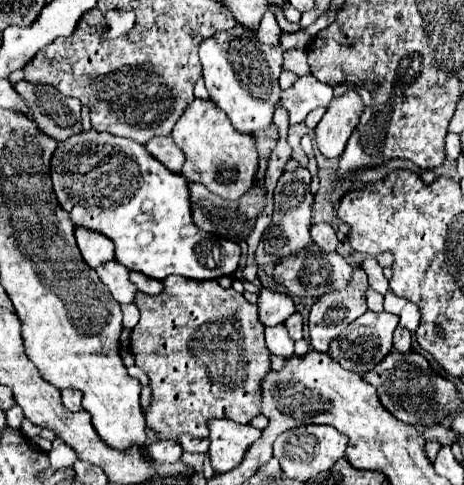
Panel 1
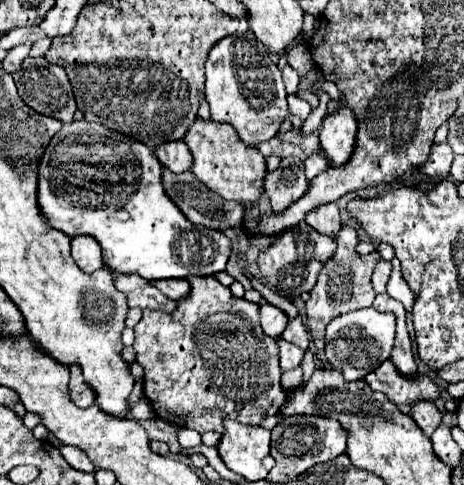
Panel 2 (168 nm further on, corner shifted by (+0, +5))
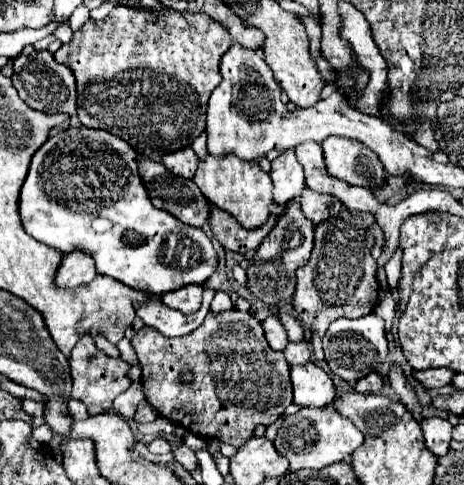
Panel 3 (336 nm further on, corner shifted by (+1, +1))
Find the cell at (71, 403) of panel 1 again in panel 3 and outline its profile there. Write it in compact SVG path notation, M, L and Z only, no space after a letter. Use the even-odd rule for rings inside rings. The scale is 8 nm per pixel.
M83 336L75 344L69 358L69 366L71 366L71 378L73 378L73 398L81 400L87 406L89 414L107 412L113 400L131 386L129 364L123 362L121 358L109 358L105 352L97 350L91 336Z

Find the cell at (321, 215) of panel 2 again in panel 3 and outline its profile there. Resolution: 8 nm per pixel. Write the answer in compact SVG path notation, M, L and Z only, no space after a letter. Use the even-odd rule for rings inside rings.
M305 186L303 194L301 194L301 208L303 208L303 214L313 224L319 224L319 222L327 220L329 216L337 216L341 210L341 202L329 194L313 192L311 188Z

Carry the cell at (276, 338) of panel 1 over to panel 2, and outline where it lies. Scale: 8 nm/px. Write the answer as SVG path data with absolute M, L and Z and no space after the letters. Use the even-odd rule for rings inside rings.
M274 338L274 340L276 340L278 350L280 350L280 366L284 370L290 370L290 368L300 366L300 360L304 356L304 350L298 348L296 344L290 344L290 342L282 340L282 338Z

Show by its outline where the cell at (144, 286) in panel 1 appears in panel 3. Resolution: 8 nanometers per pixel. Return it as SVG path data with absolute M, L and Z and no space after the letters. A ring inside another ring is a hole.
M191 284L189 288L179 288L177 292L165 292L161 296L161 300L173 310L193 314L193 312L197 312L201 308L203 288L199 284Z

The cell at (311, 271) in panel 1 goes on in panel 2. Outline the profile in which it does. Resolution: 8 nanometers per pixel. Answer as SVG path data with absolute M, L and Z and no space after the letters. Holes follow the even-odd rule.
M300 222L298 226L280 234L272 242L272 246L258 256L258 264L262 276L266 278L266 284L288 298L288 296L300 296L302 292L310 292L318 280L318 272L322 264L326 264L326 260L330 260L334 252L336 252L336 244L332 238L316 232L306 222Z

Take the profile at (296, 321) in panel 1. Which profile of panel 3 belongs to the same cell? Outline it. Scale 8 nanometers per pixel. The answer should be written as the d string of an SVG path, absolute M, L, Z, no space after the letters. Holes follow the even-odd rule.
M289 342L289 346L285 348L285 358L291 366L301 366L307 364L311 360L311 350L309 344L303 342Z

